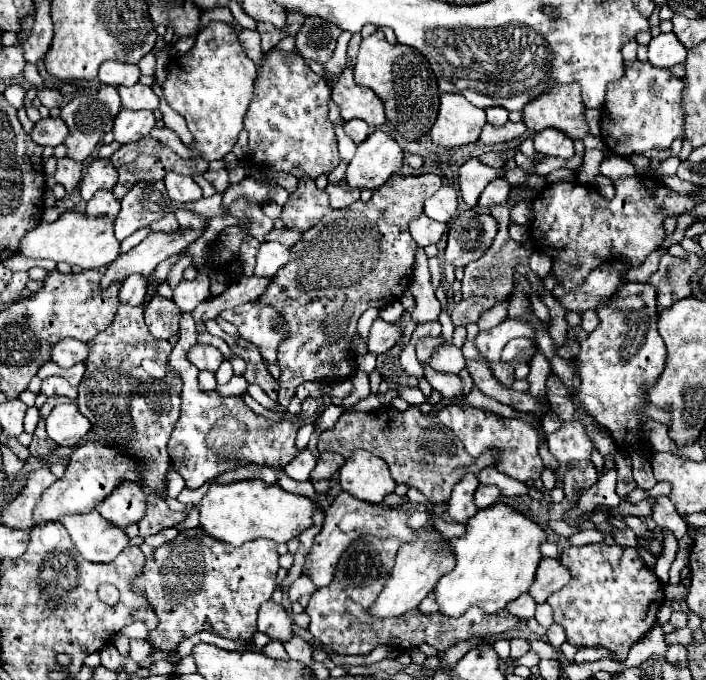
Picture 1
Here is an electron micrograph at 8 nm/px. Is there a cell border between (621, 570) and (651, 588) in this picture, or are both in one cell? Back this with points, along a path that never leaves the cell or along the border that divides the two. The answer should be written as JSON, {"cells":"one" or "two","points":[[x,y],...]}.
{"cells":"one","points":[[633,587]]}

